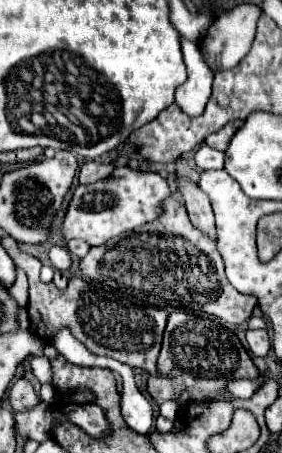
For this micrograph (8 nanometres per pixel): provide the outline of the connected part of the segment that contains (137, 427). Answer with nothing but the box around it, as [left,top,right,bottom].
[108,359,152,435]

